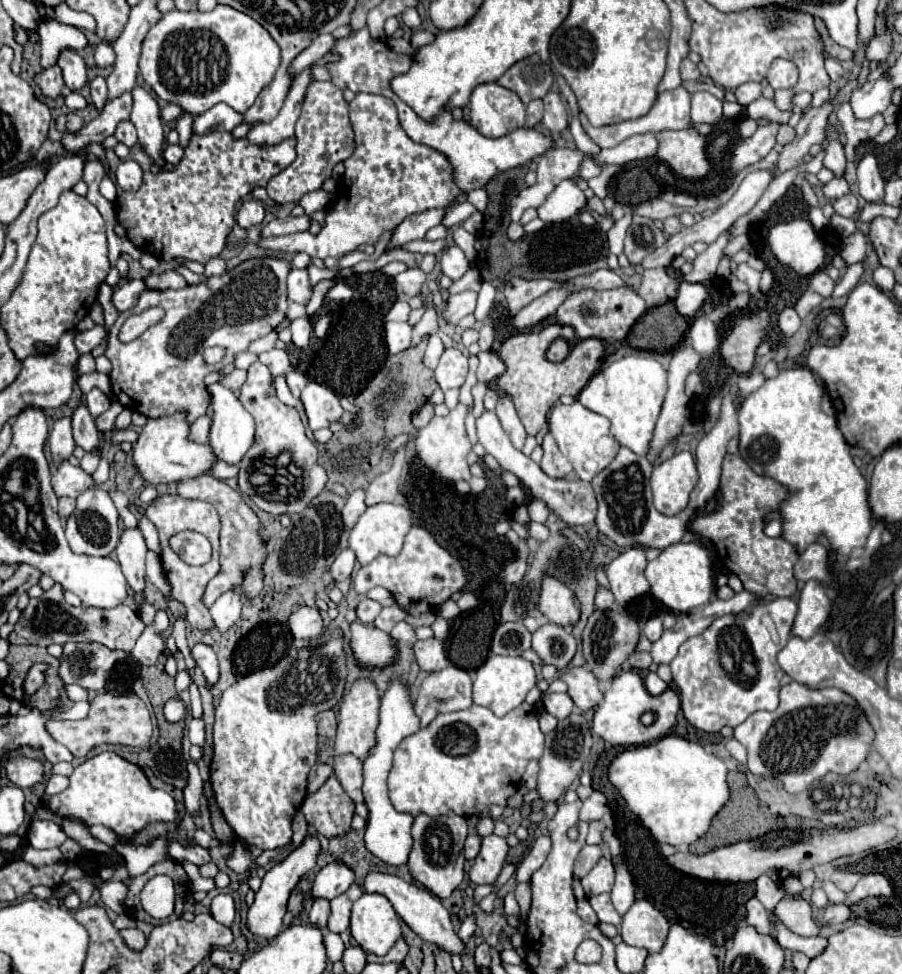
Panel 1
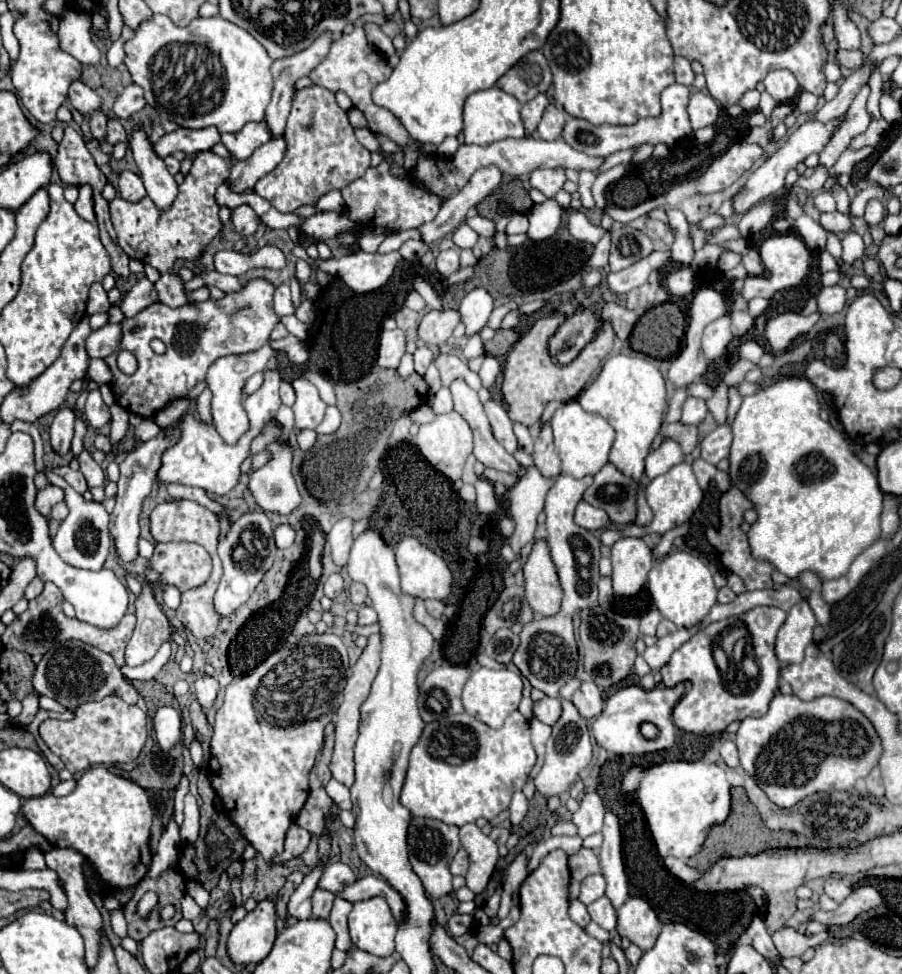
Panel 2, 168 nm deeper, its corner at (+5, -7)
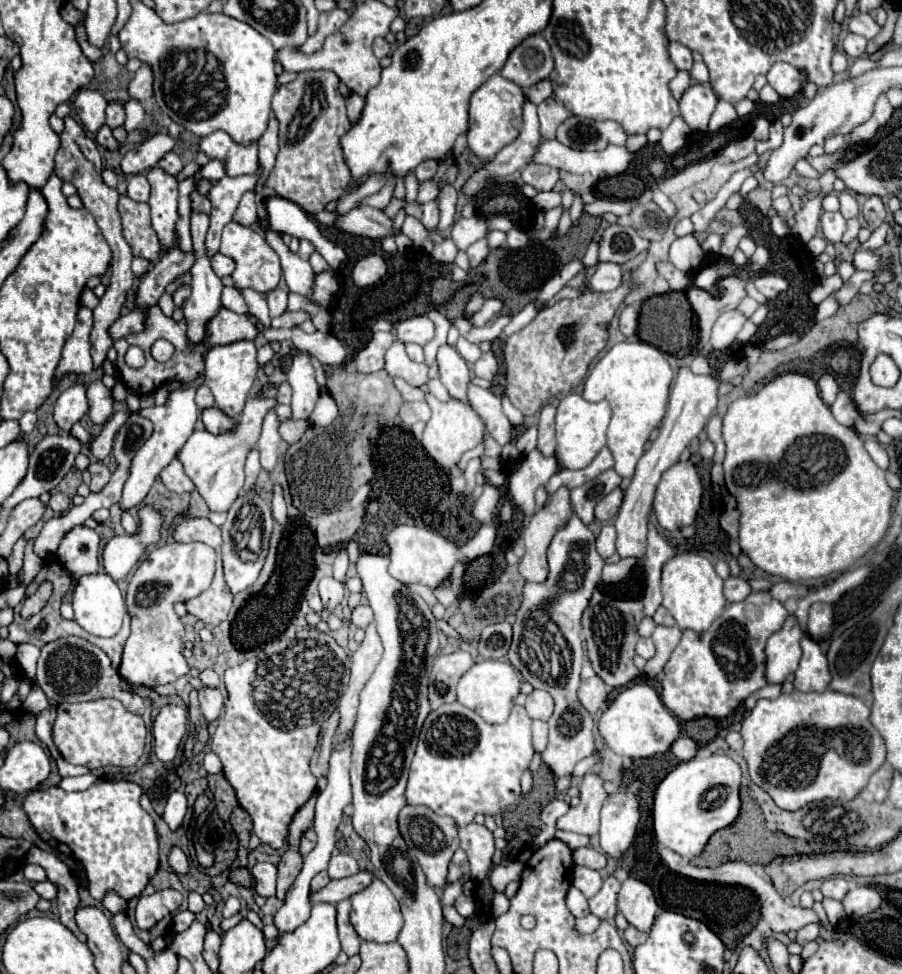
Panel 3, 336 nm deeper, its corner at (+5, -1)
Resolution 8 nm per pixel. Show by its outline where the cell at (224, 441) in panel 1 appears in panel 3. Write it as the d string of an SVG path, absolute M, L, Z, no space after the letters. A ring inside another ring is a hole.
M234 341L228 345L214 345L206 353L204 367L206 367L204 383L210 387L210 391L216 399L216 405L220 409L224 409L224 413L228 413L230 417L238 417L244 409L244 403L248 399L248 393L250 393L252 383L258 373L254 343L252 341Z

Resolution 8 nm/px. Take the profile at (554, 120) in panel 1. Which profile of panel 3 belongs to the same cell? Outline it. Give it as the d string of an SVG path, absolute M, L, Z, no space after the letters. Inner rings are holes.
M550 97L538 105L538 117L540 117L542 139L554 139L556 129L560 127L562 121L570 117L570 111L564 109L564 105L560 105L556 99Z

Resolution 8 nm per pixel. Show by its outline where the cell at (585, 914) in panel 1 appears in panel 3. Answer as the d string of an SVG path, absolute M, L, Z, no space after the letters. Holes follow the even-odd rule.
M570 887L568 889L568 895L566 895L566 905L570 909L570 913L574 917L586 917L590 913L588 909L588 899L576 889L576 887Z

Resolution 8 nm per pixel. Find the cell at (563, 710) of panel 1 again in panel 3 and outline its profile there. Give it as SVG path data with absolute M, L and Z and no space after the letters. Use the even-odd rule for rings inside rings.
M532 691L528 697L526 697L526 713L528 717L532 719L540 719L540 721L548 721L552 711L554 711L554 701L552 697L546 693L546 691Z

